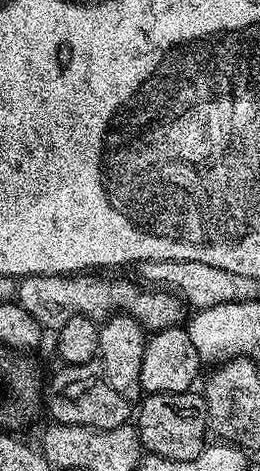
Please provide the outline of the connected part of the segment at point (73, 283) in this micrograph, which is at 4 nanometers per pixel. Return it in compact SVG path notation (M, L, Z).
M110 275L24 276L17 284L17 302L29 310L29 314L33 314L39 327L44 330L57 330L74 316L90 316L92 320L102 322L112 314L119 313L132 316L151 334L184 323L185 305L174 292L145 290L144 285L134 279L110 280L107 276Z

